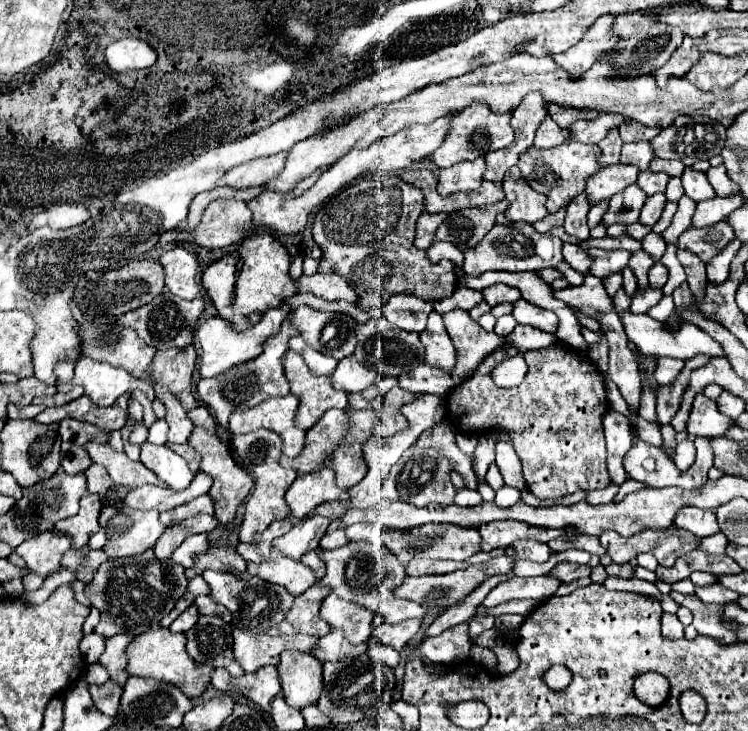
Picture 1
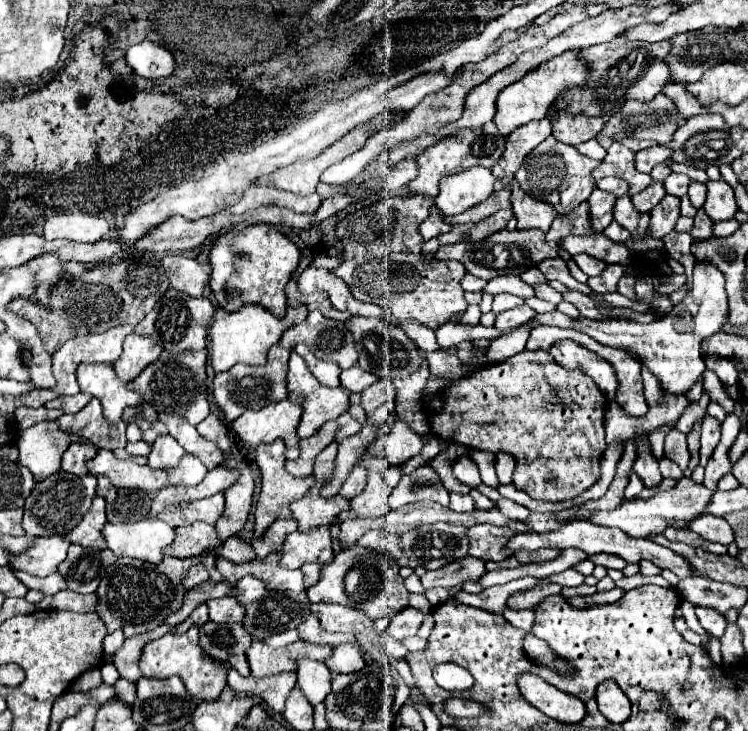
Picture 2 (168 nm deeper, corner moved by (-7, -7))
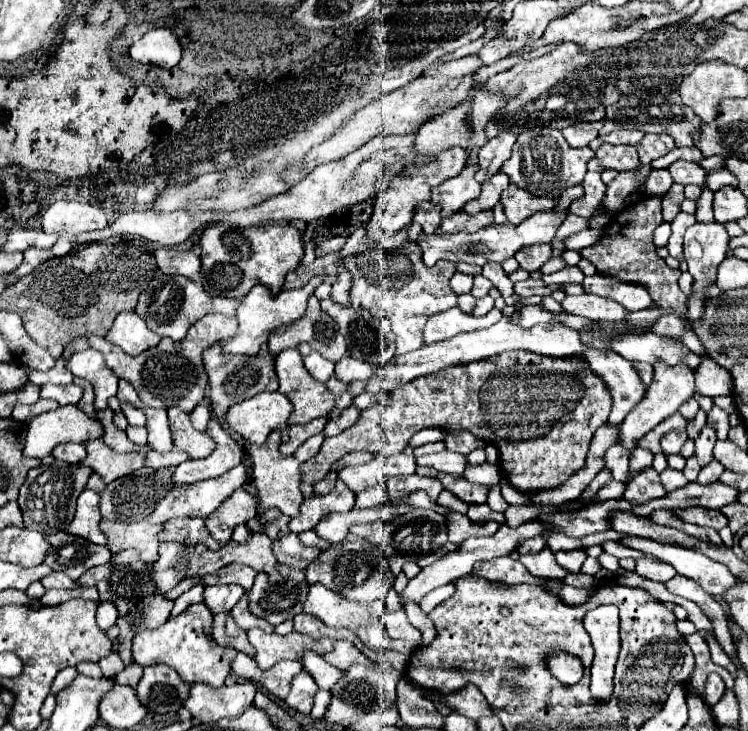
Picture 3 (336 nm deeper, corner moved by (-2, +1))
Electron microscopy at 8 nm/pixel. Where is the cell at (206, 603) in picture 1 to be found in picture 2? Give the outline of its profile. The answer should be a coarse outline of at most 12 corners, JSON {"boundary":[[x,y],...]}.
{"boundary":[[234,596],[208,600],[210,620],[242,624],[244,608]]}

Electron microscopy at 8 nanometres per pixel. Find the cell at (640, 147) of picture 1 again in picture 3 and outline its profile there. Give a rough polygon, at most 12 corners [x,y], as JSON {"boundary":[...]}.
{"boundary":[[645,134],[635,144],[641,164],[675,148],[667,134]]}

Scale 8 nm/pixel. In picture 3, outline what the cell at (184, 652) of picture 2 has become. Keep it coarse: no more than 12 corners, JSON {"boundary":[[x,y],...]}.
{"boundary":[[191,604],[133,638],[133,660],[167,664],[187,684],[219,688],[237,650],[211,638]]}

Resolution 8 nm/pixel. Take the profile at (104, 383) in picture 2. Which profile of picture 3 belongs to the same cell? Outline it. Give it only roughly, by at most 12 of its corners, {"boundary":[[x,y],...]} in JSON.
{"boundary":[[93,348],[67,362],[73,376],[95,390],[95,410],[105,410],[119,380]]}

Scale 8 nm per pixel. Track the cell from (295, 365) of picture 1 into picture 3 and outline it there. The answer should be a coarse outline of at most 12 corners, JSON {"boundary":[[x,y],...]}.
{"boundary":[[297,348],[275,358],[289,426],[327,416],[335,394],[311,378]]}

